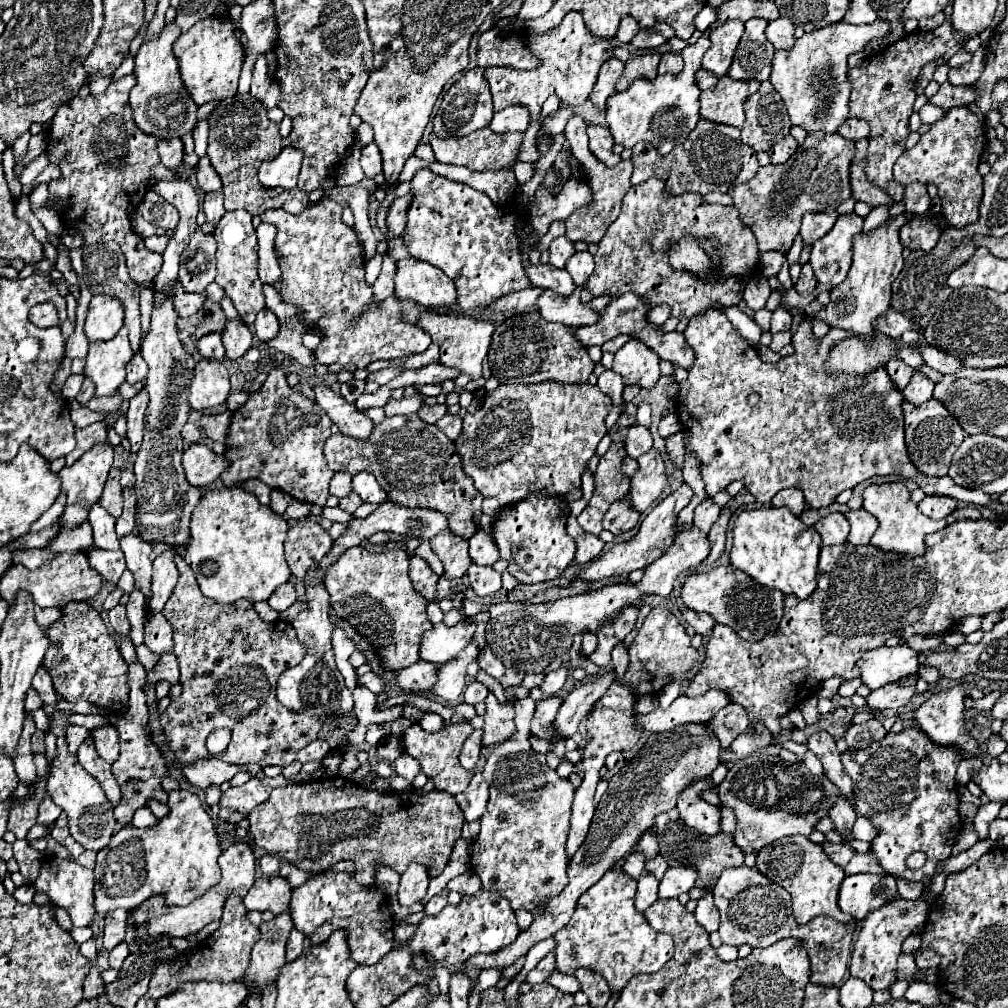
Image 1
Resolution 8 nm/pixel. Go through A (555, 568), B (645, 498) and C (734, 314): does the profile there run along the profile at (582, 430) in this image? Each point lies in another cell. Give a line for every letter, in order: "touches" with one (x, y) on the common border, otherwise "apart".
A: touches (518, 501)
B: apart
C: apart

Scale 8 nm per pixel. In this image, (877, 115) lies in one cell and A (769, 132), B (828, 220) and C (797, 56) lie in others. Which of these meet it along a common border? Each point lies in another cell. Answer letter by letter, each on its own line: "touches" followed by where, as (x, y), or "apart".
A: apart
B: apart
C: touches (850, 91)

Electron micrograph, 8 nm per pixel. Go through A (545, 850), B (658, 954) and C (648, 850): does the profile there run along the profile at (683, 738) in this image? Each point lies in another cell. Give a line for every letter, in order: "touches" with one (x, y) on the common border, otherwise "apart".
A: touches (566, 883)
B: touches (576, 902)
C: touches (638, 837)

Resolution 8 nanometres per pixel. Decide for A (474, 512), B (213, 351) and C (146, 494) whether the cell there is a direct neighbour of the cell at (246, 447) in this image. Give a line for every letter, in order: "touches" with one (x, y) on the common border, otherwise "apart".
A: touches (324, 457)
B: apart
C: apart

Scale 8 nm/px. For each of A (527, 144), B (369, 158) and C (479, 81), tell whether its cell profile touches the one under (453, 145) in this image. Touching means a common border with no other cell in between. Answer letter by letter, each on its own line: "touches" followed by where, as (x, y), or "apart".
A: touches (519, 146)
B: apart
C: touches (459, 136)

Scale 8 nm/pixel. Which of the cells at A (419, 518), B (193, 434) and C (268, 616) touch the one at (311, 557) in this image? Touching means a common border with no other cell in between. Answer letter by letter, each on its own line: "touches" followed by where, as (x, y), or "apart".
A: touches (324, 555)
B: apart
C: apart

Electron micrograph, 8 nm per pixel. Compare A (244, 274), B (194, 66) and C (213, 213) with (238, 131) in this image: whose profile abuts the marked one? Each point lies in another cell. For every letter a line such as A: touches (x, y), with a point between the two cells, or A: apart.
A: touches (240, 208)
B: touches (226, 97)
C: touches (223, 201)

